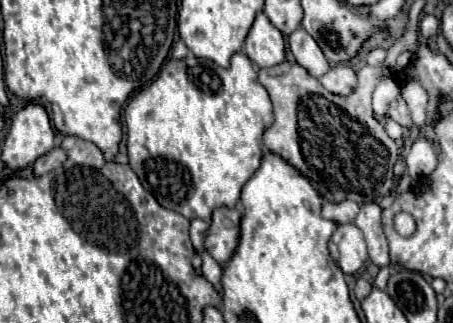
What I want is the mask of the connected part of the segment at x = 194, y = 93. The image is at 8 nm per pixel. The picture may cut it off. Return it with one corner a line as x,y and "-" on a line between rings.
189,52
185,60
167,60
157,78
127,102
129,166
163,208
171,208
189,220
201,218
209,222
215,208
233,208
239,202
241,188
261,164
261,138
271,120
273,108
267,90
259,84
251,60
243,52
231,58
231,68
221,68

